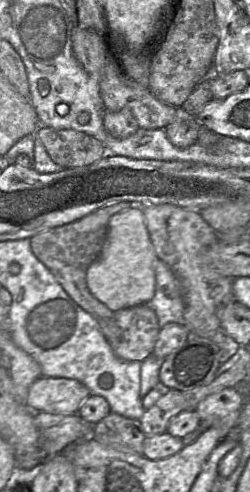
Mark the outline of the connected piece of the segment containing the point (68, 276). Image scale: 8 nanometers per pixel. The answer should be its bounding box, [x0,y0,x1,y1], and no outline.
[30,201,135,344]

